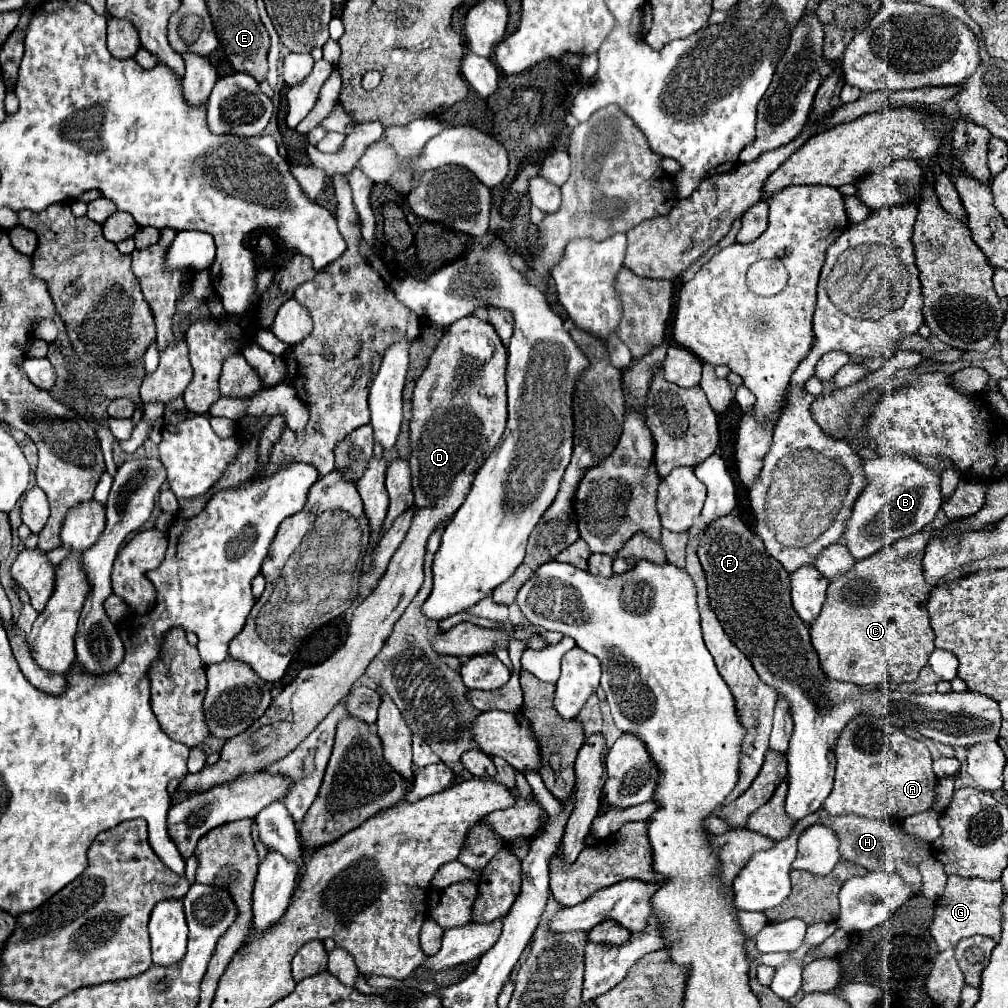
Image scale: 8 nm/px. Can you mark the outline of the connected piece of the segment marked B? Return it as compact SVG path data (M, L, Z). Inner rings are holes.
M887 456L863 462L863 472L869 480L853 506L843 542L855 560L869 558L873 552L921 532L943 504L941 474L913 456Z

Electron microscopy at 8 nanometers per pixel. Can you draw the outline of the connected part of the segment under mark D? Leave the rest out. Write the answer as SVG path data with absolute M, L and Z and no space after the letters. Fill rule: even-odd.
M471 314L449 326L449 330L439 340L435 352L431 354L427 368L423 370L421 378L415 384L413 418L409 424L409 428L411 428L409 464L411 464L411 474L413 474L413 484L415 484L415 490L413 490L415 514L413 514L413 524L411 524L405 540L397 548L395 556L391 558L385 576L379 580L377 588L373 588L373 592L357 606L357 610L349 622L349 636L347 636L345 644L329 660L303 668L297 674L297 678L289 686L285 686L285 690L273 700L273 704L267 708L267 712L249 730L245 730L241 736L233 736L225 742L219 762L213 766L205 766L197 774L187 774L179 782L179 788L177 788L179 792L197 794L197 792L205 792L211 786L235 780L237 776L267 770L269 764L273 764L273 762L285 758L289 752L293 752L293 748L315 730L315 726L337 706L337 702L341 702L341 698L345 698L351 692L353 682L365 672L369 662L379 654L383 642L387 640L389 632L393 630L395 620L405 612L405 608L409 606L409 602L415 598L415 594L419 592L419 588L423 584L423 554L425 554L425 544L427 544L429 534L441 520L453 516L457 512L457 508L463 504L465 496L471 490L477 470L489 458L489 454L493 452L493 448L497 446L497 442L505 430L505 422L507 422L505 368L507 368L507 350L503 348L495 328L489 322L483 322ZM253 742L259 742L263 746L263 750L253 752L253 748L251 748Z

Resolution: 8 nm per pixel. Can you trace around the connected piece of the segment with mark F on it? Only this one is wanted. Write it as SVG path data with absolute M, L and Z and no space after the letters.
M731 512L729 516L721 516L713 528L705 528L705 532L699 538L697 546L699 562L705 570L707 578L707 592L709 602L717 618L721 620L721 626L725 628L727 636L733 640L733 644L745 652L745 656L751 660L757 676L775 688L779 696L785 696L789 700L789 712L793 712L793 736L787 750L787 770L789 770L789 794L785 810L793 820L799 820L823 806L823 800L829 796L833 788L833 776L835 776L835 758L833 748L837 742L837 736L843 732L845 724L853 720L853 716L867 714L867 716L881 716L885 722L897 726L897 728L913 728L921 736L939 740L947 746L963 746L971 748L973 744L985 744L989 740L999 738L1001 728L1001 712L993 698L965 690L965 692L931 692L931 694L911 694L911 692L899 692L899 690L887 690L887 688L865 688L849 682L829 680L825 672L821 670L819 656L811 644L809 638L809 626L803 624L803 620L797 616L791 604L791 578L787 570L767 554L763 540L737 516Z

